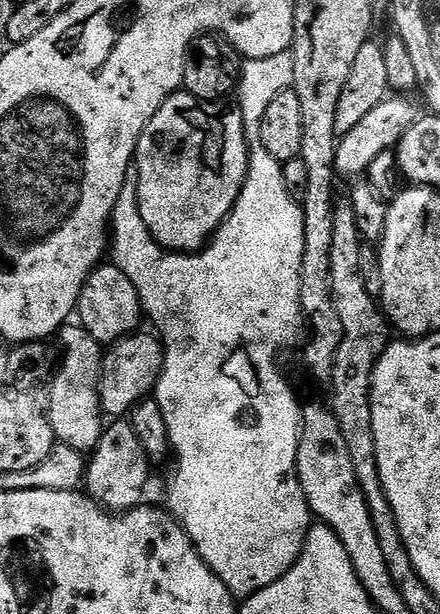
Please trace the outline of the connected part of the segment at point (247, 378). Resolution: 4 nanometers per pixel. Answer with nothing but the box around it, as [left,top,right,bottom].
[111,51,311,597]

